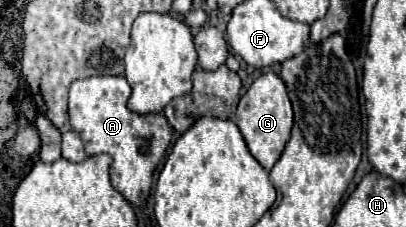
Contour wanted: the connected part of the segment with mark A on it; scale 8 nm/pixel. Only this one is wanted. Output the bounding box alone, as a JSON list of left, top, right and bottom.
[69,76,171,204]

